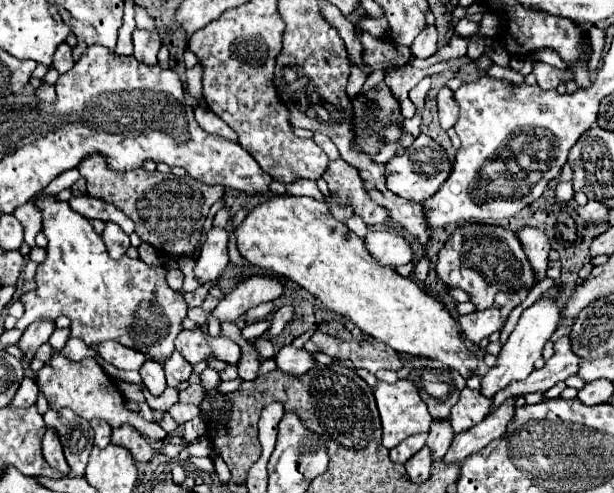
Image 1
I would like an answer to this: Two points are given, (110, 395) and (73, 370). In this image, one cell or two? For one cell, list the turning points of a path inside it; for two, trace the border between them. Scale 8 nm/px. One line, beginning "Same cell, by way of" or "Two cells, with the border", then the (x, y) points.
Same cell, by way of (95, 390)

